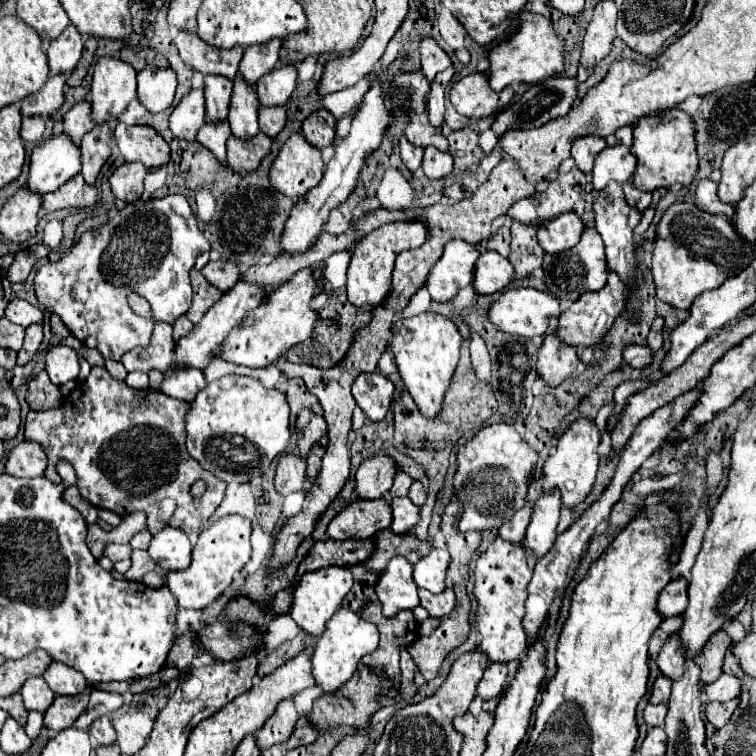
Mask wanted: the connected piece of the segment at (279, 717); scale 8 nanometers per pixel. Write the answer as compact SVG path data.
M289 698L281 702L281 706L277 706L277 714L269 722L265 722L265 726L255 734L259 750L267 750L273 744L283 744L285 740L289 740L297 720L299 720L299 714L295 712L293 700Z

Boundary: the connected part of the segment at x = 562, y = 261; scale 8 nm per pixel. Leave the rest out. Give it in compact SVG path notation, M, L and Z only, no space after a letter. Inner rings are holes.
M585 228L579 244L567 252L559 254L547 254L543 262L543 272L545 272L545 284L547 290L559 298L561 302L569 304L583 296L585 292L591 290L601 290L607 282L607 260L605 260L605 246L601 236L597 234L595 228Z

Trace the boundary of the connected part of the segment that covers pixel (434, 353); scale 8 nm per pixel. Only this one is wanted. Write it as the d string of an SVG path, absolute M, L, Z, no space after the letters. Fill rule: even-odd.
M423 312L409 320L403 320L403 326L393 334L391 348L395 354L395 364L399 374L413 396L417 408L425 418L437 418L443 406L443 398L451 386L453 372L459 362L459 346L463 338L457 330L457 324L445 316Z

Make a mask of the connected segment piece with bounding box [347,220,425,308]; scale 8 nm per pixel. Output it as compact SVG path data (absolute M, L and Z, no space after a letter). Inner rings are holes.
M417 220L391 222L391 224L381 226L381 230L377 230L377 232L373 230L373 234L367 234L365 238L361 238L361 242L353 248L351 264L347 270L349 302L357 308L379 306L391 290L391 272L393 272L395 258L403 250L413 250L413 248L421 246L421 242L425 242L425 226L421 226L421 222L417 222Z

